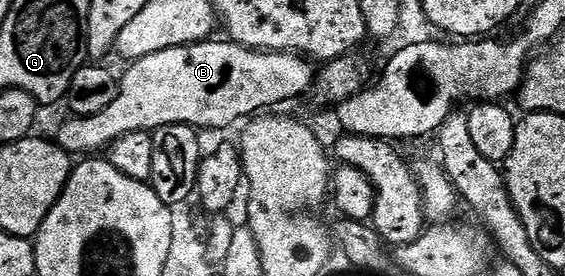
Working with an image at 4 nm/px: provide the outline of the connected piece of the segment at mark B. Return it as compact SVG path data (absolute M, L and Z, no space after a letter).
M230 39L215 40L169 47L130 62L127 74L118 78L119 93L113 103L88 117L72 116L60 127L57 144L72 155L87 155L90 149L106 150L129 131L154 131L169 124L230 130L242 117L254 118L270 110L270 105L312 92L317 69L306 56L249 49Z

